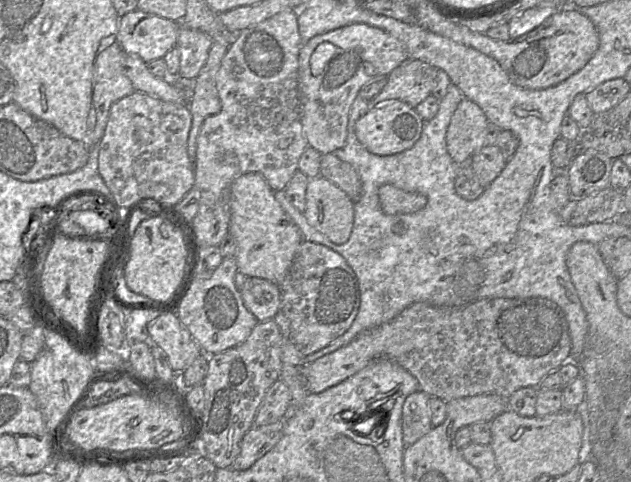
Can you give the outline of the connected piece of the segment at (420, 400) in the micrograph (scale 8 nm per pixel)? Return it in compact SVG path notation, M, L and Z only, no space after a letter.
M421 390L406 398L402 407L403 442L406 447L425 436L432 428L430 396Z

